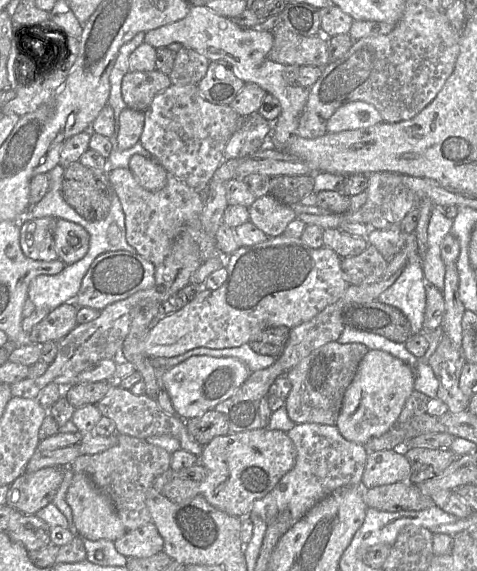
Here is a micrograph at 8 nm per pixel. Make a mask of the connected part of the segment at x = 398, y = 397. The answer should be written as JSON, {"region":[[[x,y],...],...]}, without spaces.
{"region":[[[369,350],[347,388],[336,426],[348,441],[365,445],[370,439],[387,433],[415,390],[413,369],[401,359],[382,350]]]}

